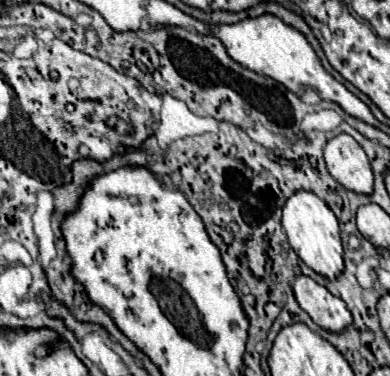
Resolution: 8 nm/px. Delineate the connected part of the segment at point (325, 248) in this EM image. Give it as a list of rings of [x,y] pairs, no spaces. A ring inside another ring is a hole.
[[[296,190],[282,208],[282,226],[288,236],[288,242],[292,250],[302,258],[306,266],[312,270],[334,278],[342,272],[344,260],[342,260],[342,242],[340,242],[340,230],[338,220],[334,212],[328,208],[324,200],[320,200],[314,192],[308,190]]]

